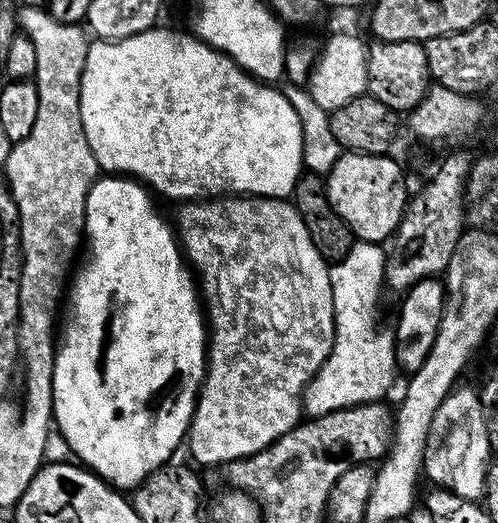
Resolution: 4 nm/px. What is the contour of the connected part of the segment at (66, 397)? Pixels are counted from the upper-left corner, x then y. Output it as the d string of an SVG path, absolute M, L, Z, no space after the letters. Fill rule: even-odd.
M109 173L90 182L89 190L85 192L85 230L83 232L87 247L89 243L89 260L83 265L74 263L67 267L65 288L68 291L61 311L63 315L65 313L69 316L66 317L65 328L61 331L61 344L55 347L53 357L53 419L56 430L57 427L61 430L66 445L78 455L76 458L88 470L117 489L136 487L152 471L164 467L174 458L173 450L180 443L182 446L183 440L188 436L193 422L193 413L197 410L197 397L201 393L201 384L205 381L207 366L207 319L203 314L199 287L195 282L194 272L187 266L187 260L177 242L170 220L168 223L157 212L152 198L154 199L154 196L150 188L136 179Z

